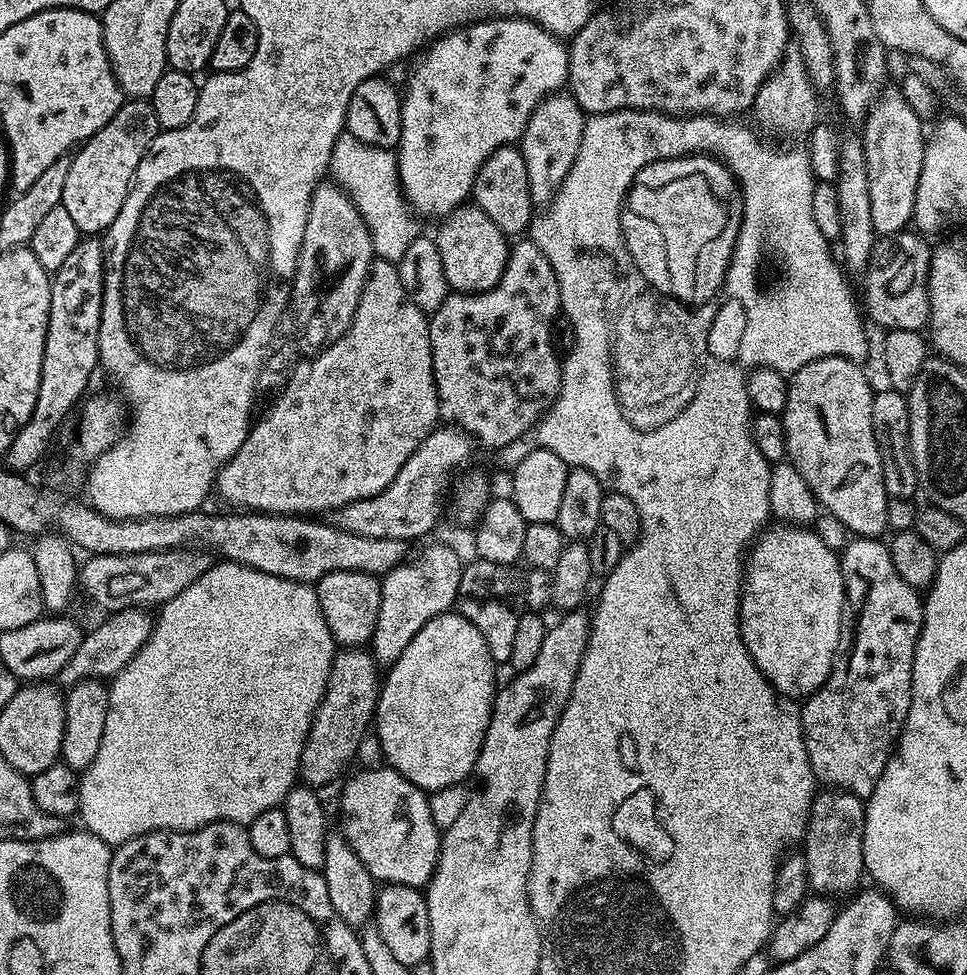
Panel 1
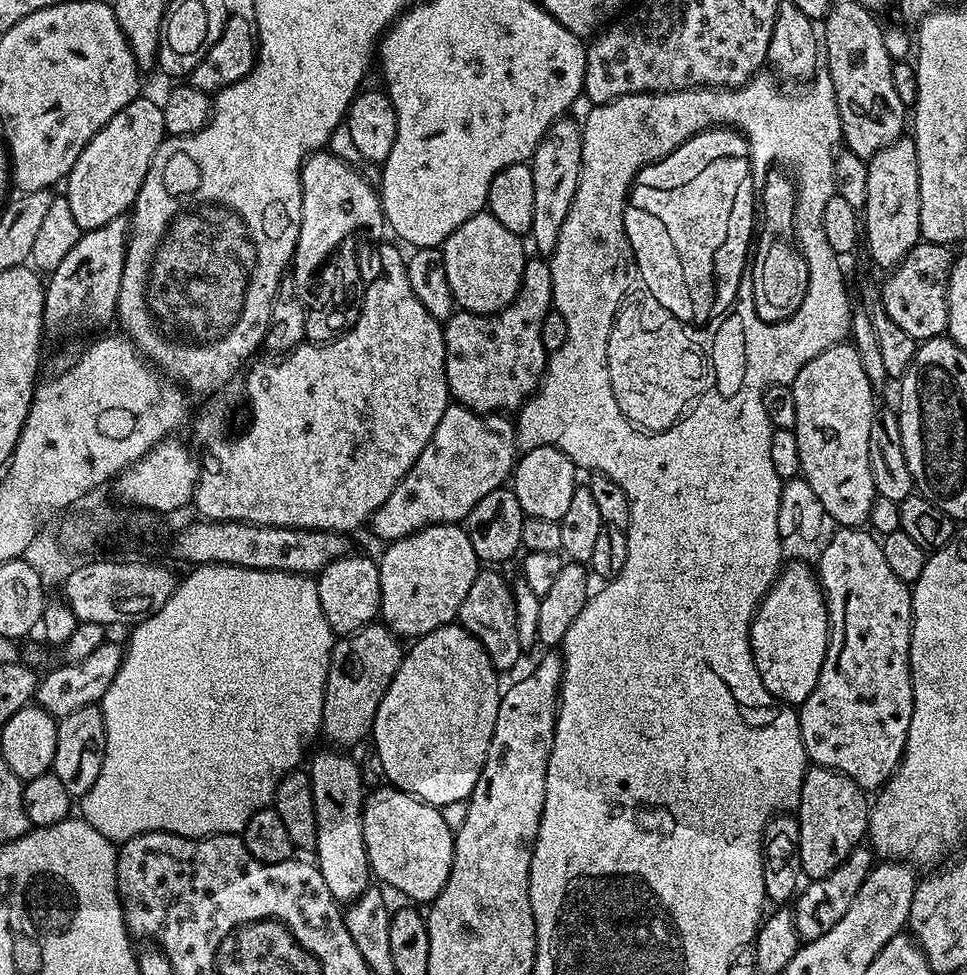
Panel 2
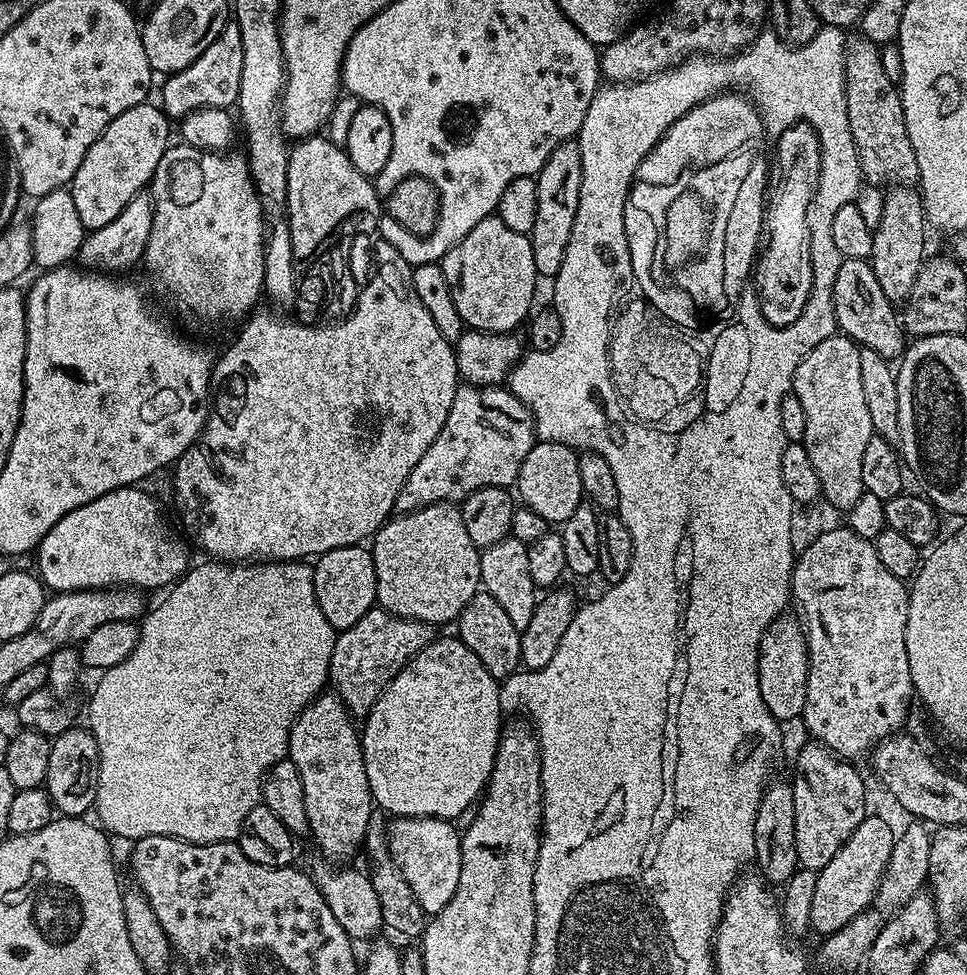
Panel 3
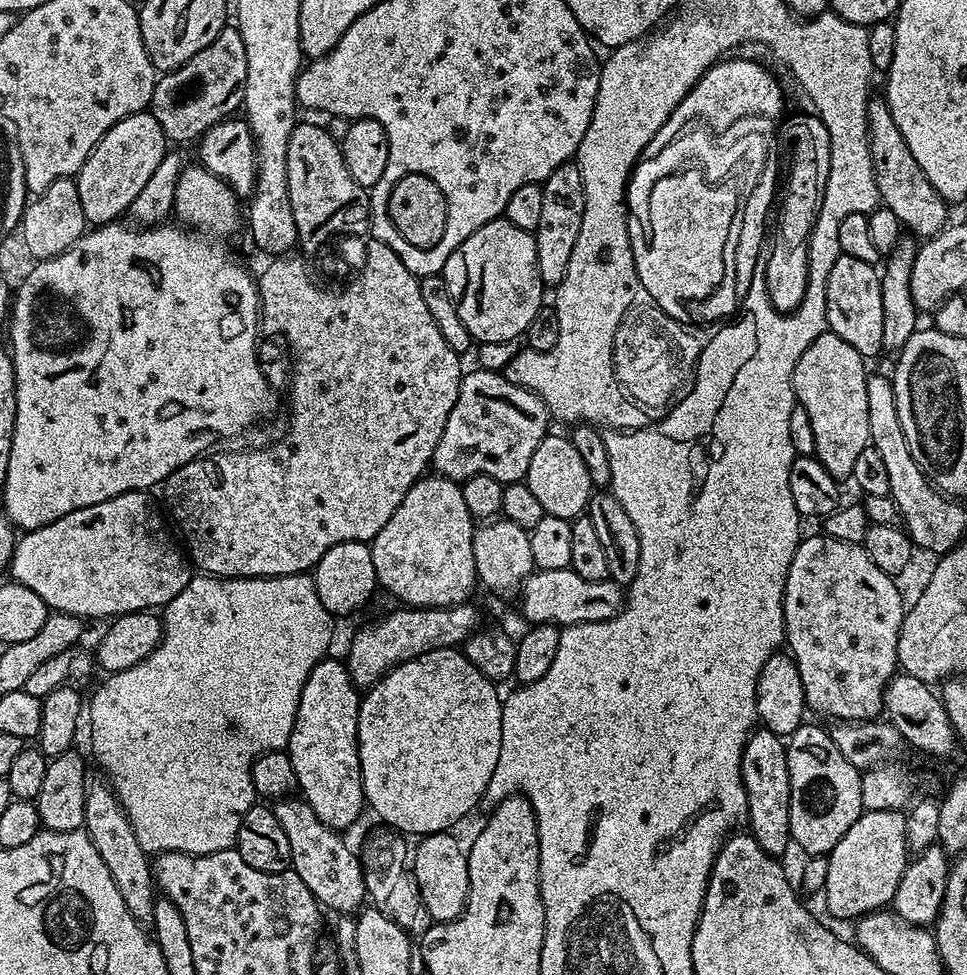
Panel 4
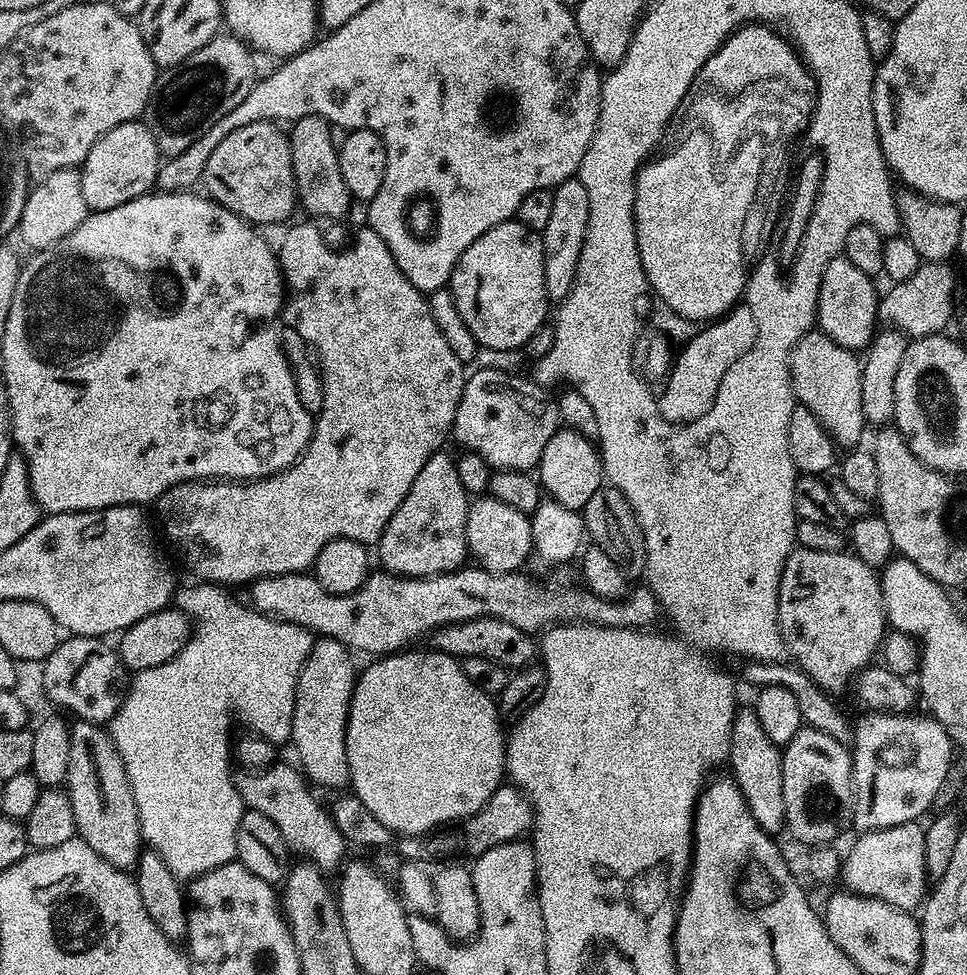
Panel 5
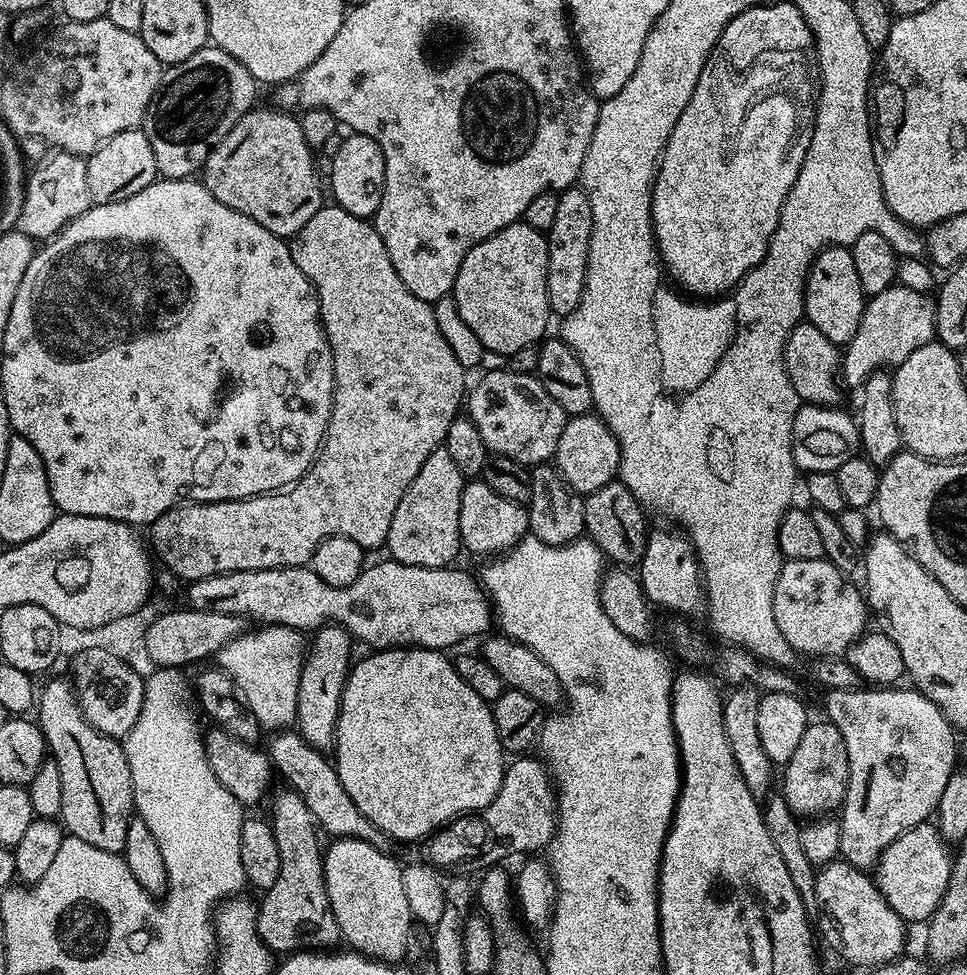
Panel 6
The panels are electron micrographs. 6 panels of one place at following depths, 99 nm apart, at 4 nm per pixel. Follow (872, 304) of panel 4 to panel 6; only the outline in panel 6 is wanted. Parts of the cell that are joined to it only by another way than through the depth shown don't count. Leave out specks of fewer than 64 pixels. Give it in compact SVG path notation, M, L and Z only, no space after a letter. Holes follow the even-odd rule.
M833 246L817 252L816 261L804 284L804 314L807 323L818 326L818 330L822 330L830 342L847 346L862 322L865 303L862 282L858 278L858 270L854 270L851 251L844 246Z

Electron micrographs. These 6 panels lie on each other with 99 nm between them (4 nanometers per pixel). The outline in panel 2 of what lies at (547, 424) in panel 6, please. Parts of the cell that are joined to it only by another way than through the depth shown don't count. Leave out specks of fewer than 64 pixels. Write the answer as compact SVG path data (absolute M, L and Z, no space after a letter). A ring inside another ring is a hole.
M449 403L414 466L394 486L394 494L374 510L370 518L373 534L383 542L391 542L431 524L467 521L470 510L511 477L518 459L515 439L516 429L507 415L481 414Z

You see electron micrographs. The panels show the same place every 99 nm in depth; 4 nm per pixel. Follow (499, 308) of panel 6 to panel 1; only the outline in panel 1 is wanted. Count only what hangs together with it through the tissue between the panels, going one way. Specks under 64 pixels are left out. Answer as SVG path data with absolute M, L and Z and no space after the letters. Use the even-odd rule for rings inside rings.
M475 206L458 207L443 217L439 224L440 229L434 232L434 239L438 254L442 254L442 270L446 270L449 289L452 292L485 292L493 288L506 270L509 237Z

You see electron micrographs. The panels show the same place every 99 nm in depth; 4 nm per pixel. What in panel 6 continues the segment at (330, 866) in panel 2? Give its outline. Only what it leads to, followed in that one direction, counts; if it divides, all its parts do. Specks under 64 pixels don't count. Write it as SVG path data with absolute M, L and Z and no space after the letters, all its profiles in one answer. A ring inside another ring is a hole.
M325 624L315 629L313 640L304 657L304 668L298 682L298 710L295 727L301 738L310 746L321 750L333 747L336 738L336 723L342 702L344 683L348 681L350 665L353 663L354 641L345 628L338 624Z

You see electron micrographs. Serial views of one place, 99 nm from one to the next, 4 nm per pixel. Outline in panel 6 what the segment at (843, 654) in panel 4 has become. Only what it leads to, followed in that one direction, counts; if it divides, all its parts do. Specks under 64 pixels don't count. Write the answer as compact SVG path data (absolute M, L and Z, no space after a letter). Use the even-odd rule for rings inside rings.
M828 559L822 560L784 560L780 565L780 573L776 579L776 585L774 586L774 622L778 622L778 630L782 630L782 638L786 638L786 642L790 642L790 646L798 654L803 654L805 652L805 657L815 658L818 656L840 656L841 654L847 653L848 649L864 635L866 631L866 625L864 623L869 623L870 620L870 609L866 603L866 596L859 587L855 588L851 584L852 581L843 572L835 568L834 565Z

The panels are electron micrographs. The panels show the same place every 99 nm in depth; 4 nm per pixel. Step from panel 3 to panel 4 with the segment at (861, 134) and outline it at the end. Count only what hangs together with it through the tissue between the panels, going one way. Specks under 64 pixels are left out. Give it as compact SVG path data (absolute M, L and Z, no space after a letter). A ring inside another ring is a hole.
M872 98L868 101L868 141L880 204L894 210L894 214L898 214L901 225L913 237L936 236L949 223L949 201L942 199L938 190L930 186L930 178L922 174L922 166L918 166L914 154L910 154L910 148L906 146L902 134L899 133L898 126L894 126L894 118L890 114L887 99Z

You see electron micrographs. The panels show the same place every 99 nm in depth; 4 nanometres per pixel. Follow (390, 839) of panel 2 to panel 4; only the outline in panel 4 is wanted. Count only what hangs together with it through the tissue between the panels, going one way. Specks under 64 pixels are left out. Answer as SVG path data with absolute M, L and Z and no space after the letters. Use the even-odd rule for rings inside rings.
M451 831L432 832L417 844L420 845L414 848L410 867L426 910L436 922L457 920L464 912L468 897L468 853L458 846Z

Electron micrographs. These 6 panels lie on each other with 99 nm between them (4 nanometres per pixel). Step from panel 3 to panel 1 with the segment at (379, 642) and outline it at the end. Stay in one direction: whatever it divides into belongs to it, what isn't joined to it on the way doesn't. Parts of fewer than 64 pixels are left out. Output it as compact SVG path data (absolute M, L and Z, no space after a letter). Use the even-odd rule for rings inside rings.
M367 647L340 648L337 651L330 666L326 691L312 719L300 759L299 779L309 788L323 789L323 784L339 781L345 775L344 767L355 758L364 735L367 732L369 735L373 727L381 683L381 669Z

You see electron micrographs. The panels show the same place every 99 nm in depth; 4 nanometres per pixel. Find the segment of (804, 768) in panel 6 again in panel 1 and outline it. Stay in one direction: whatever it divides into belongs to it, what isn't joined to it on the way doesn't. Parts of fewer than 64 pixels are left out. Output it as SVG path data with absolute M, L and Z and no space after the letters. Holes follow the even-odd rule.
M839 790L817 791L812 799L808 829L804 831L802 851L806 858L808 887L829 898L847 897L861 887L864 871L864 805L854 794Z

